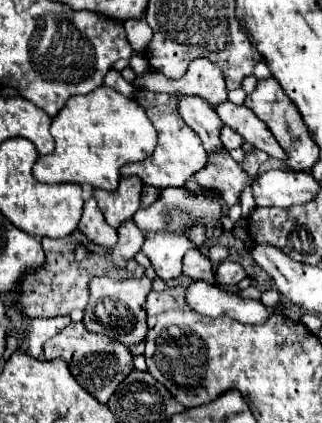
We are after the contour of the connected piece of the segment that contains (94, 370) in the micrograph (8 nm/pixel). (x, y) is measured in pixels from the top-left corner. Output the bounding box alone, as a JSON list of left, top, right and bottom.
[44,323,134,403]

